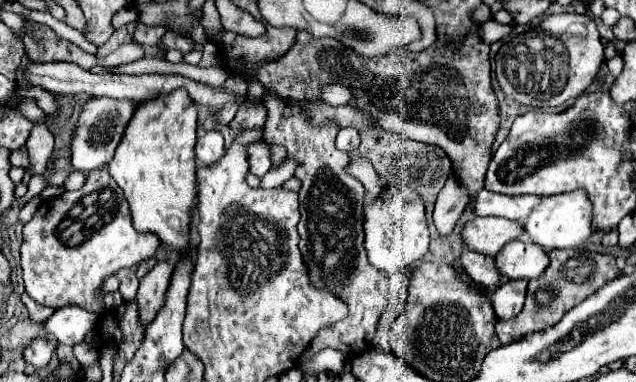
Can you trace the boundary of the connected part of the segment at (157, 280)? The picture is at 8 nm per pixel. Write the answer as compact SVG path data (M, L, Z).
M158 261L154 269L150 269L142 279L136 293L136 303L140 307L140 319L144 325L152 321L152 317L158 313L160 305L164 305L164 293L170 281L174 265L168 261Z

